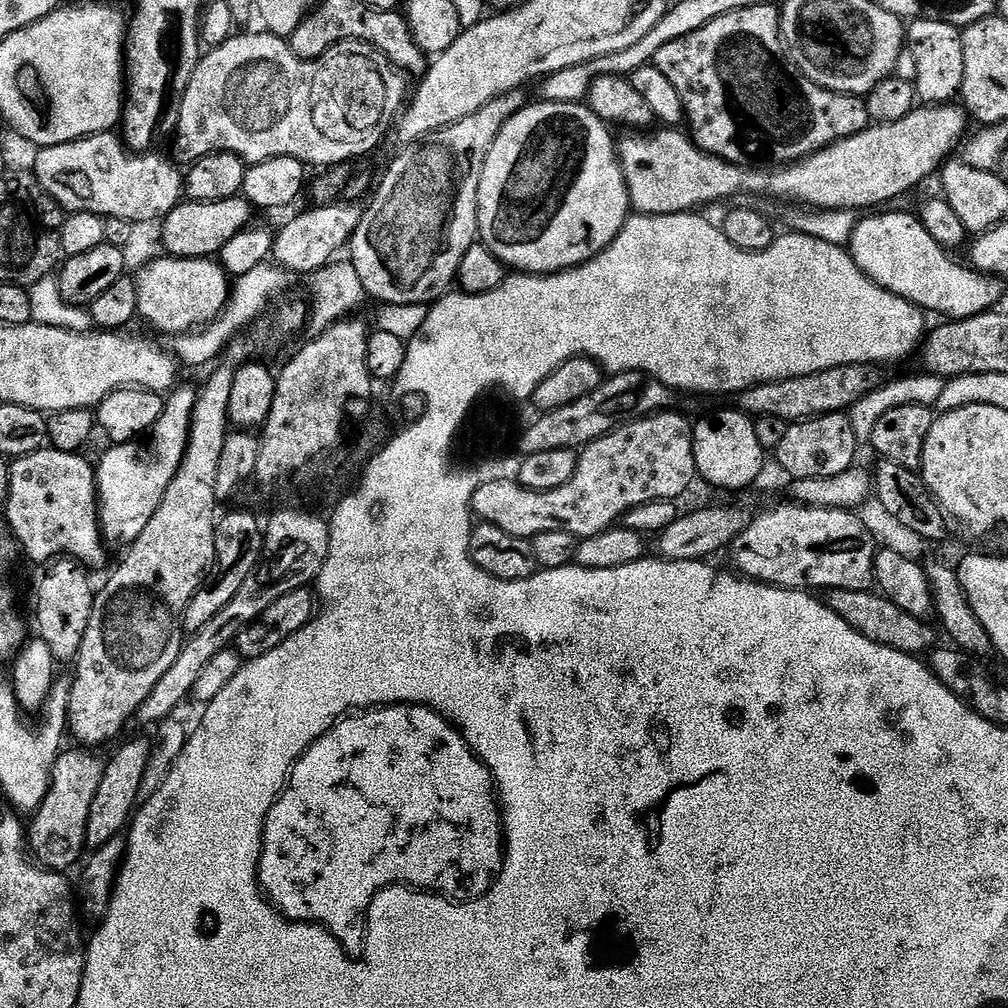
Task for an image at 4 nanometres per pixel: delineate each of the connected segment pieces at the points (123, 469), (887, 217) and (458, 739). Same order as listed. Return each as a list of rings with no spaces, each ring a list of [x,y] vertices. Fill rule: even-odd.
[[[177,386],[167,393],[164,413],[158,418],[150,436],[153,456],[140,456],[135,443],[112,444],[101,458],[96,470],[96,499],[100,506],[100,530],[109,545],[130,546],[146,530],[154,510],[162,506],[162,498],[178,470],[188,445],[188,432],[192,429],[192,415],[198,392],[194,387]]]
[[[877,212],[869,213],[861,217],[855,230],[852,232],[848,245],[852,260],[863,272],[871,278],[874,284],[880,288],[895,294],[895,296],[906,298],[917,308],[929,312],[944,314],[947,319],[965,320],[967,317],[974,317],[979,313],[991,311],[1004,294],[1005,281],[999,277],[989,276],[971,267],[958,264],[951,260],[947,249],[941,247],[932,235],[923,226],[920,218],[908,212]]]
[[[394,704],[377,706],[359,714],[349,715],[333,723],[324,736],[306,749],[296,761],[284,785],[284,791],[264,823],[264,834],[260,841],[260,887],[276,911],[289,920],[306,924],[318,924],[329,932],[350,958],[364,955],[366,917],[372,899],[384,888],[407,886],[433,893],[452,902],[479,900],[492,888],[500,867],[504,864],[504,825],[498,793],[488,767],[472,753],[472,747],[464,741],[464,735],[444,717],[423,704]]]

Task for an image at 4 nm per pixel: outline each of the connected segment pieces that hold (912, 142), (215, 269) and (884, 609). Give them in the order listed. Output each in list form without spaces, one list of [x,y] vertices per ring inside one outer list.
[[[952,102],[916,106],[901,120],[873,123],[863,132],[826,145],[813,156],[771,170],[731,164],[706,154],[683,131],[668,126],[653,136],[621,139],[620,169],[626,178],[631,207],[641,216],[691,213],[700,210],[703,204],[740,196],[743,192],[753,192],[756,198],[795,202],[810,209],[870,210],[874,204],[898,199],[903,192],[918,187],[927,176],[937,175],[941,165],[955,153],[952,151],[956,143],[965,139],[964,131],[970,125],[965,109],[956,106]]]
[[[159,256],[137,271],[134,279],[138,290],[139,319],[171,336],[185,335],[214,322],[224,311],[232,287],[223,265],[212,258]]]
[[[833,588],[827,596],[828,607],[837,612],[851,628],[858,630],[858,634],[870,638],[870,642],[878,642],[882,646],[917,658],[931,653],[937,647],[936,632],[931,628],[931,623],[914,618],[914,614],[906,614],[906,610],[894,606],[894,602],[883,594],[877,594],[872,590],[859,592]]]

